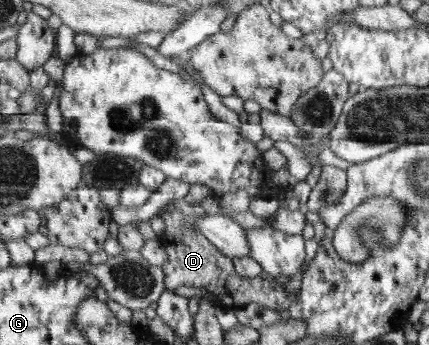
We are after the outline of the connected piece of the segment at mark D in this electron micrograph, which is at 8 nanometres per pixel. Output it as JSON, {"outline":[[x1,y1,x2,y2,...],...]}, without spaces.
{"outline":[[190,198,176,199,161,211,161,218,165,224,165,231,160,235,161,243,168,251,167,261,161,265,165,274,165,287,175,290,180,286,204,288,212,292,219,306,234,309,244,303,260,303,264,307,280,313,282,308,290,307,290,300,286,296,280,279,262,278,258,276,252,281,244,280,235,269,234,260,222,253,204,234,198,230,199,222,206,216,204,207,193,205]]}

